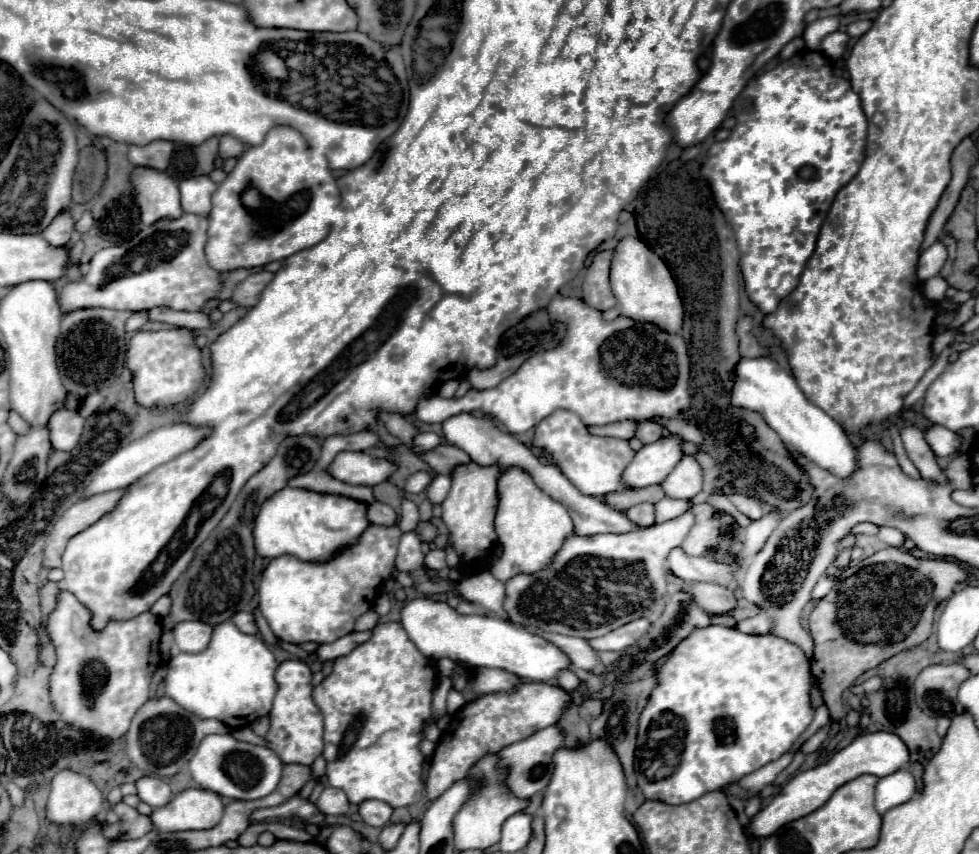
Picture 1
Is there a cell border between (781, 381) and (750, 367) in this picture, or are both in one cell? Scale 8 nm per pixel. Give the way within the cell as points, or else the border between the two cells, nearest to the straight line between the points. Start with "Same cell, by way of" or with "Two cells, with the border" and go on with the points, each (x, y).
Same cell, by way of (765, 380)

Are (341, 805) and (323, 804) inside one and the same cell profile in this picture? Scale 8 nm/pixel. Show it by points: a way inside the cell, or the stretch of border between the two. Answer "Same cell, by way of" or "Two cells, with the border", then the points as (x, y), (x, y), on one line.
Same cell, by way of (332, 802)

